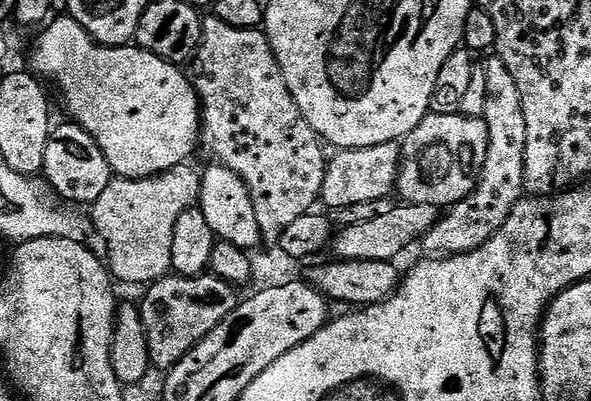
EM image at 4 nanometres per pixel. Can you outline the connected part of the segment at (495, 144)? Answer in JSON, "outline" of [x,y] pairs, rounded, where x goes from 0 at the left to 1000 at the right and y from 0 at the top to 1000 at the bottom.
{"outline":[[[841,140],[819,155],[824,190],[826,259],[819,259],[816,292],[822,299],[826,319],[826,379],[809,439],[807,456],[800,474],[782,496],[780,504],[770,504],[743,541],[741,556],[734,561],[719,594],[712,596],[711,616],[723,646],[763,643],[773,633],[790,633],[805,618],[812,618],[860,549],[866,519],[885,491],[887,456],[890,449],[890,352],[893,349],[893,319],[887,319],[887,269],[880,259],[880,219],[873,219],[873,200],[866,200],[866,180],[853,160],[853,150]]]}

